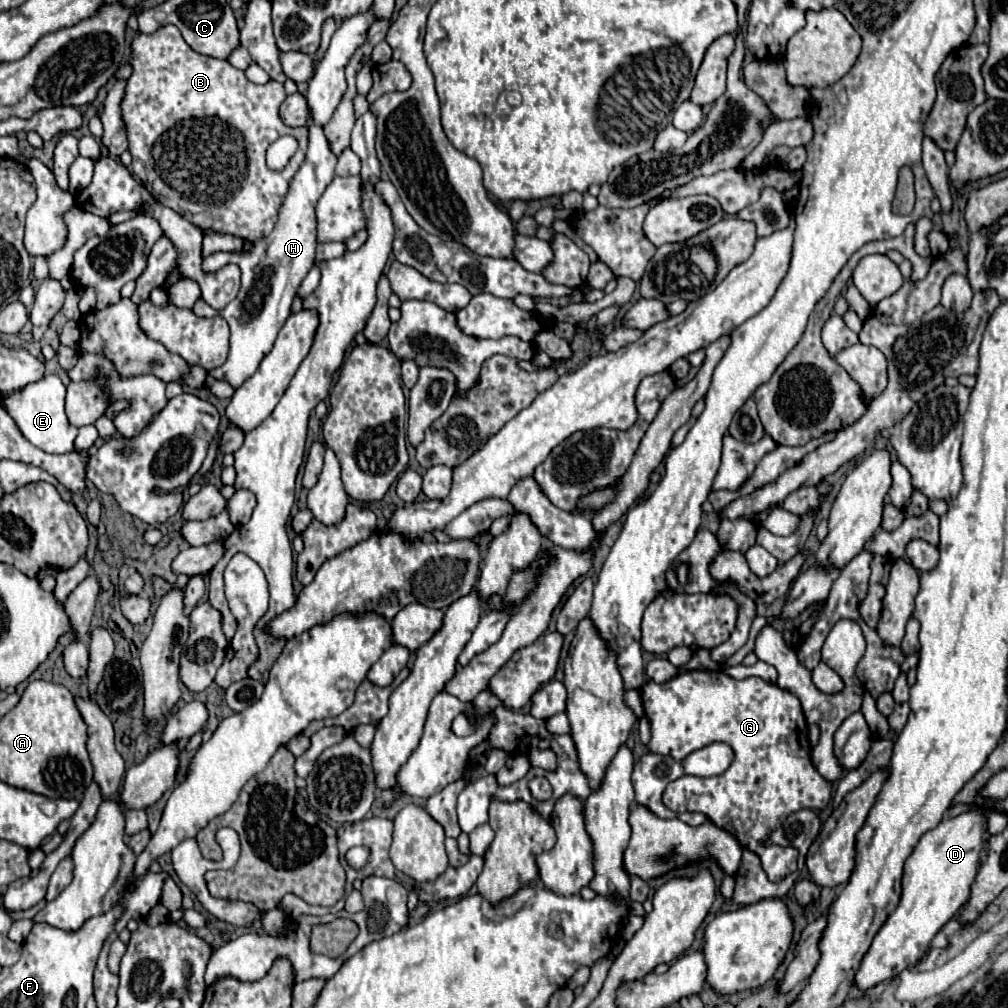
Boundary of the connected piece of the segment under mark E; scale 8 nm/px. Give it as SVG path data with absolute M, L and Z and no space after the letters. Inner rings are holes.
M46 375L44 379L26 385L20 393L2 399L2 405L14 417L16 425L30 443L46 453L72 453L76 451L74 441L78 435L78 427L72 427L64 413L64 395L66 387L62 385L62 381L56 375Z

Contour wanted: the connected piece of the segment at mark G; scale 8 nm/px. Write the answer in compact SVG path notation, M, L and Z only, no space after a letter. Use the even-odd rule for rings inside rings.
M686 671L676 675L664 685L648 681L642 691L642 703L646 717L650 719L652 739L648 749L658 755L668 755L676 761L682 761L692 751L698 751L716 741L726 743L734 751L734 761L730 767L718 777L680 777L670 783L664 791L664 805L676 813L684 811L700 811L706 815L716 827L728 831L742 847L756 853L762 861L762 869L768 879L778 883L790 873L796 871L796 849L782 847L764 847L760 841L768 837L768 833L782 825L782 821L800 811L800 809L816 809L824 811L832 801L834 785L824 779L816 767L812 765L812 747L808 741L808 723L802 713L802 705L796 695L778 685L764 681L760 677L748 677L744 681L736 681L728 677L724 671Z

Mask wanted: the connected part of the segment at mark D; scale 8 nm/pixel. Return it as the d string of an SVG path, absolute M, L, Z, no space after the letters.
M968 811L956 819L944 819L920 839L904 865L900 903L874 935L870 949L862 957L854 975L856 989L876 987L878 983L894 979L904 969L912 969L922 961L922 957L930 951L936 933L970 897L970 887L976 879L980 855L988 837L986 817L980 811Z

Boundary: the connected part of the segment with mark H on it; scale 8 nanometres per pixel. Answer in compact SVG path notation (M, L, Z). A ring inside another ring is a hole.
M308 117L308 151L306 161L300 165L296 175L290 181L290 189L284 197L282 209L278 213L278 223L274 231L264 241L250 241L248 251L218 251L204 259L204 269L214 271L226 263L236 263L242 269L242 287L234 301L230 301L220 315L230 325L230 353L222 367L212 369L208 375L222 379L238 389L246 379L250 379L260 361L270 353L274 339L286 319L292 313L292 301L298 293L298 287L306 273L314 267L316 251L316 203L322 197L324 189L334 179L336 157L328 149L328 141L320 125Z

